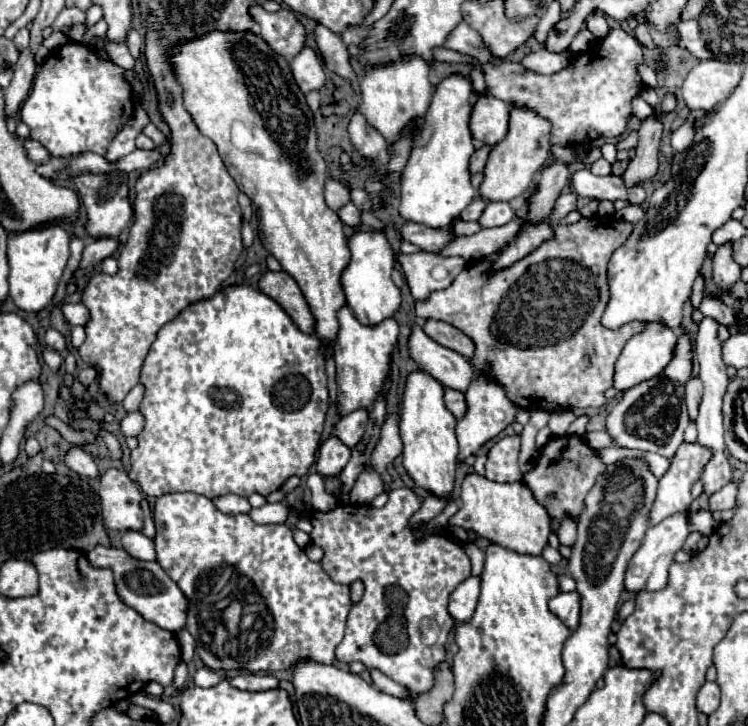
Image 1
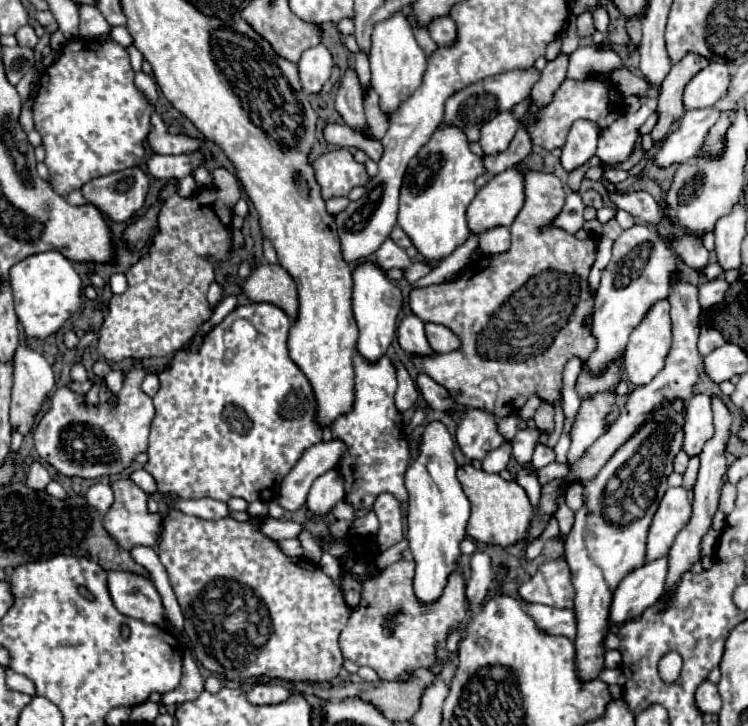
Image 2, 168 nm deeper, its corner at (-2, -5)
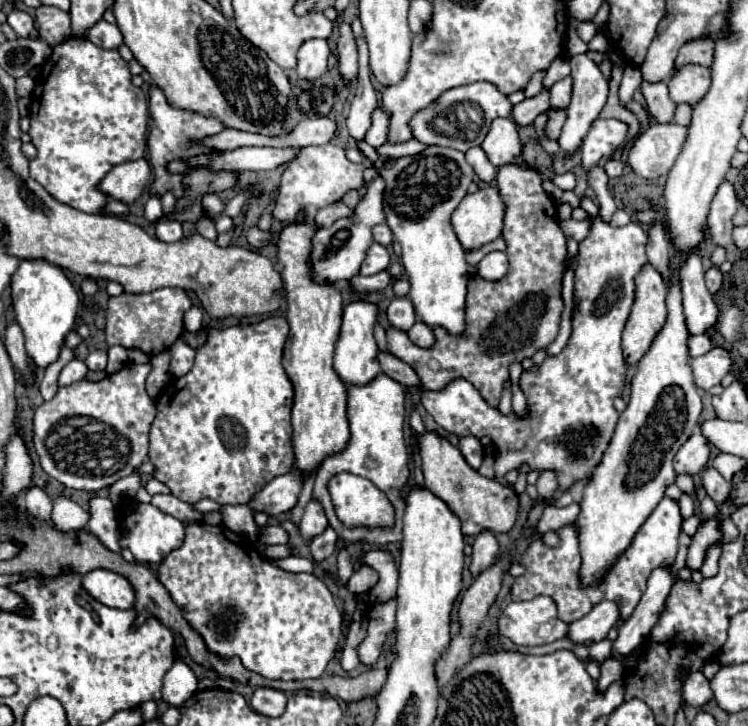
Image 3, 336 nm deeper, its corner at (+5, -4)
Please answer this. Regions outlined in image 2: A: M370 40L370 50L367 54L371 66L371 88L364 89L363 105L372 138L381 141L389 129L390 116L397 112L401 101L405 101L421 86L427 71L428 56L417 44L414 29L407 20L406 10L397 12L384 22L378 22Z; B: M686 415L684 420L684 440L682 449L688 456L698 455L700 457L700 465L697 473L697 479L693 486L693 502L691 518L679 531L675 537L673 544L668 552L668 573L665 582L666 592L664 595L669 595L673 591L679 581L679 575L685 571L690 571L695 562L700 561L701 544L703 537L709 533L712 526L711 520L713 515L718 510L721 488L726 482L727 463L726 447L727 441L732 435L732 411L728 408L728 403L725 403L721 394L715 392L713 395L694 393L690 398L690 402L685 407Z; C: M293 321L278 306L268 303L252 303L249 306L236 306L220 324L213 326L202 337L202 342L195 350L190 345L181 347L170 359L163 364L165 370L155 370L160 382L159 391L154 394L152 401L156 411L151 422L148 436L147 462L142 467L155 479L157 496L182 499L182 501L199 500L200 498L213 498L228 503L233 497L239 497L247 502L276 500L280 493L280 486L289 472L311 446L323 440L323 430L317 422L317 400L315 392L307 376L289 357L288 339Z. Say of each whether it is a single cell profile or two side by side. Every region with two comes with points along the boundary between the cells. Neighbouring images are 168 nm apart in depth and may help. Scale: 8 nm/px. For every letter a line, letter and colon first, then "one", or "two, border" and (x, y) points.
A: two, border (371, 88), (377, 95), (379, 108), (389, 117)
B: two, border (710, 395), (713, 432), (701, 446), (698, 454)
C: one

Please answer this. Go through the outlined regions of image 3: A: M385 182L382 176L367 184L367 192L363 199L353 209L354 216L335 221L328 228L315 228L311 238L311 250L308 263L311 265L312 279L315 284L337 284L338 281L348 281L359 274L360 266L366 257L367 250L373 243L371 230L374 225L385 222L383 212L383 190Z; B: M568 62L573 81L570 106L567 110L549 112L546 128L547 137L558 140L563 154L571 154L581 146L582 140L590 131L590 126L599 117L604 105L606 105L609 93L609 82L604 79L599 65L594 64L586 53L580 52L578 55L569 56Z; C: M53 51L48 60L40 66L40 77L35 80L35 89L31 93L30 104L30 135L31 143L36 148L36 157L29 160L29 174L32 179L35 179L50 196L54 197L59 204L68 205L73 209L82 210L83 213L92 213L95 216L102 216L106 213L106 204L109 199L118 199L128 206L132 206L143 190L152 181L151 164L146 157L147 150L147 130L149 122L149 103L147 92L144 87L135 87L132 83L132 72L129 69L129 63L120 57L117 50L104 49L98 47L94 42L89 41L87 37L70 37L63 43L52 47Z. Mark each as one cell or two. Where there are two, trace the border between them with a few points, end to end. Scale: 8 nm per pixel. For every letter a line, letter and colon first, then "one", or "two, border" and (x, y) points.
A: one
B: two, border (567, 110), (563, 124), (558, 138)
C: two, border (145, 157), (126, 160), (116, 164), (99, 181), (98, 187), (109, 198)

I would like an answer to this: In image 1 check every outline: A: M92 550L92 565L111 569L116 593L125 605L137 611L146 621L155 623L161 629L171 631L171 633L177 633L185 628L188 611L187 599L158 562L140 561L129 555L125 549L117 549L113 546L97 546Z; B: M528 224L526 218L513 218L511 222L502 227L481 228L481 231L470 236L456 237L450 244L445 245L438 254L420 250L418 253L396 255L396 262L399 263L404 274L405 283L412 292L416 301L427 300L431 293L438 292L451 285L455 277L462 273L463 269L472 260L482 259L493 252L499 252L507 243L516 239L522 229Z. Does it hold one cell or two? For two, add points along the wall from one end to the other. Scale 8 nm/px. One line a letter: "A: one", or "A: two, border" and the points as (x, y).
A: one
B: two, border (438, 254), (442, 256), (458, 255), (468, 261)

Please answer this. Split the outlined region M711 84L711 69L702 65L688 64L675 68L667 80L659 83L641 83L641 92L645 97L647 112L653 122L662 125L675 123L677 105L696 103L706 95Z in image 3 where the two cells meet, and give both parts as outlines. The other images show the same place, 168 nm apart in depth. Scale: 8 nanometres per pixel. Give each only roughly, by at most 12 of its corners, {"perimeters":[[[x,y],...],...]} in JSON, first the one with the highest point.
{"perimeters":[[[688,64],[667,78],[675,105],[696,103],[711,84],[711,69]],[[667,80],[642,82],[650,119],[675,123],[677,105],[670,100]]]}

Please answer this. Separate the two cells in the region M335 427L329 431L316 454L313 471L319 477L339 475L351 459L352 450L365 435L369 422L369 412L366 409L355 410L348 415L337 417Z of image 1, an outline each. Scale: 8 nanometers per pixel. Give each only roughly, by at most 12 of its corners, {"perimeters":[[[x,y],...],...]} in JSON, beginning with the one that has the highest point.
{"perimeters":[[[366,409],[337,417],[328,435],[355,448],[369,422]],[[329,435],[316,454],[313,471],[319,477],[339,475],[352,449]]]}

